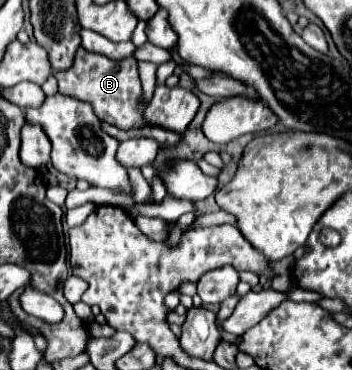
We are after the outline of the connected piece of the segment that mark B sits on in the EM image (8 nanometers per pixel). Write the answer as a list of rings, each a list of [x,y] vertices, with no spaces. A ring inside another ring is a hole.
[[[78,48],[72,68],[64,72],[54,72],[54,76],[58,80],[58,88],[62,94],[70,94],[74,98],[90,102],[100,120],[118,126],[122,130],[150,126],[144,118],[146,104],[142,102],[142,84],[138,78],[138,66],[134,56],[124,58],[122,62],[114,62],[102,54]]]

